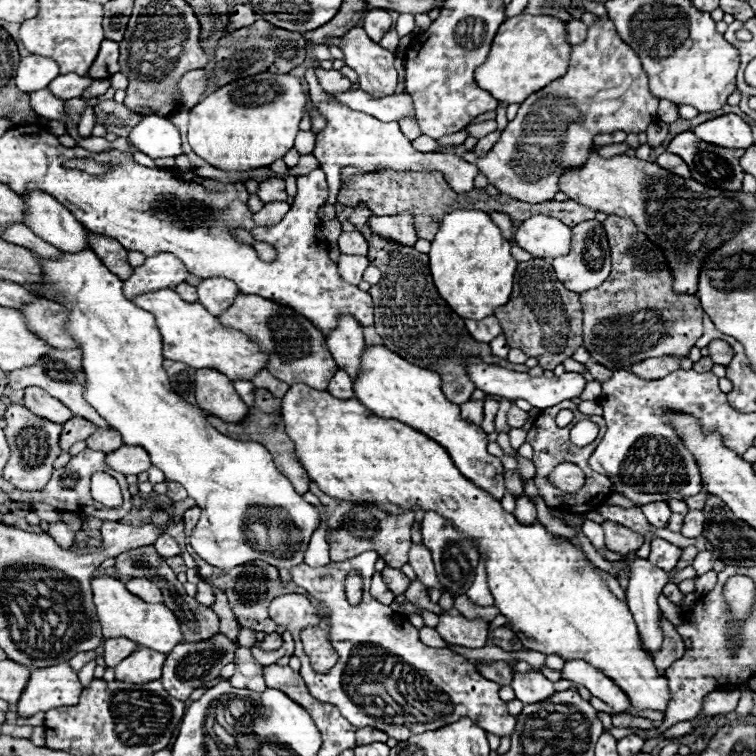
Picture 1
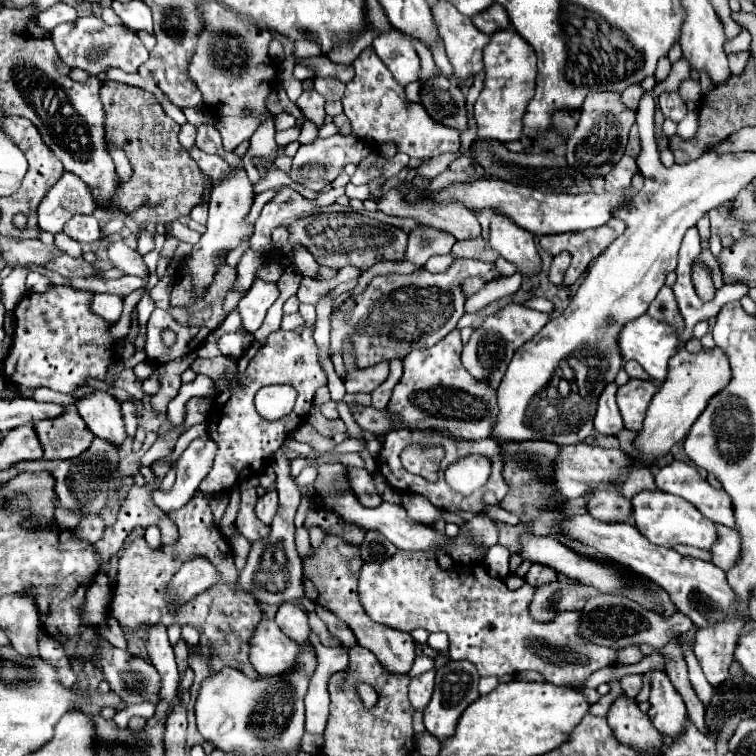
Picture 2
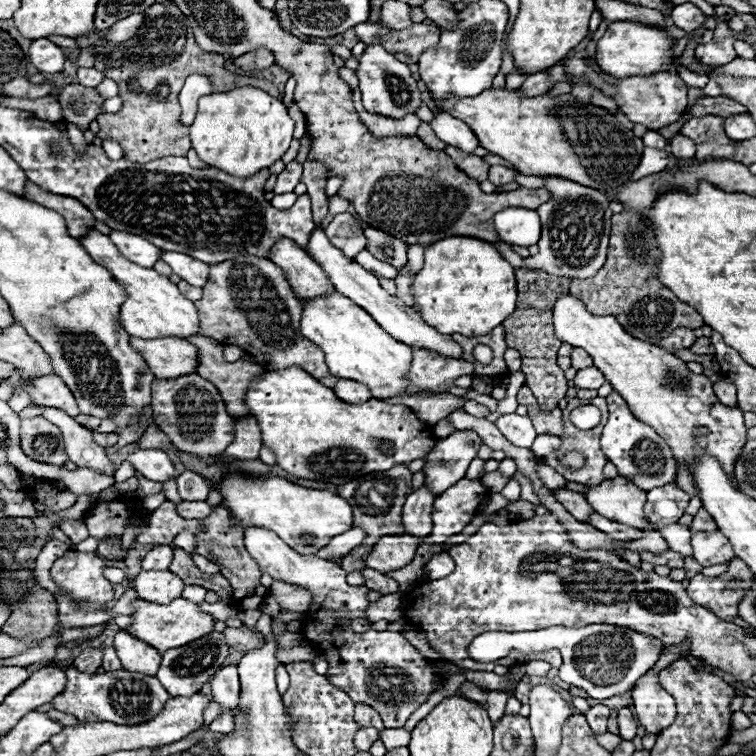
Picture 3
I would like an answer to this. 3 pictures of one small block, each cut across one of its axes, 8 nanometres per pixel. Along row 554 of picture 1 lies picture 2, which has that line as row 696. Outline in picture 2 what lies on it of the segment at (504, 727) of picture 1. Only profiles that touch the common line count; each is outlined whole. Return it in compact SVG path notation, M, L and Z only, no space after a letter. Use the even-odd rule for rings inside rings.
M356 684L356 694L360 696L360 700L362 700L362 704L370 710L370 706L374 706L374 702L378 702L378 694L376 694L376 690L372 688L372 686L368 686L368 684Z

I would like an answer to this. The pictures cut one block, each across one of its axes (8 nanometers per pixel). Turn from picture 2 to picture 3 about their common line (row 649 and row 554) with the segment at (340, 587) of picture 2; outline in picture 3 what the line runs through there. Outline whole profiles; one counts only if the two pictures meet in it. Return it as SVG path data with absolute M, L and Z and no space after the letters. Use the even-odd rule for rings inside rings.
M402 532L398 536L382 536L368 552L366 566L378 572L400 570L412 562L420 538Z

